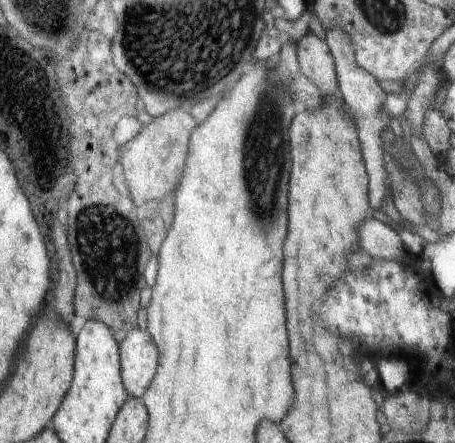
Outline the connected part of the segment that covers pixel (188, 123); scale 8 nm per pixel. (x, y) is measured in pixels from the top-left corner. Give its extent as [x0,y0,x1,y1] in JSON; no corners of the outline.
[122,107,196,207]

